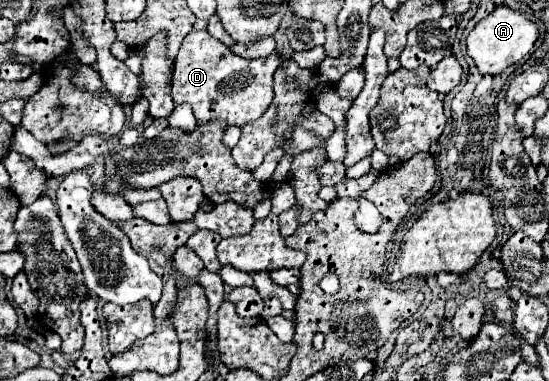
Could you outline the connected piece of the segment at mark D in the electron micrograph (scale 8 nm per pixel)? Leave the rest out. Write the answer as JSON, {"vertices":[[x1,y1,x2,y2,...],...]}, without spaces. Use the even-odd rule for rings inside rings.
{"vertices":[[192,31,182,41,174,61,172,99,174,103,188,103,198,123,208,123,208,119,224,119,228,125,242,127,260,119,260,115,264,115,264,111,270,107,274,99,272,77,284,61,286,57,280,53,270,55,270,59,248,61,234,55,208,31]]}

